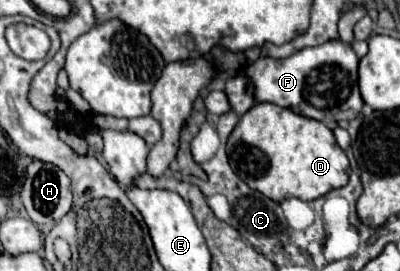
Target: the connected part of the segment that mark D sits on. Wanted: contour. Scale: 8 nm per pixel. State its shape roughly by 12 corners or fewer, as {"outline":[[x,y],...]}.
{"outline":[[254,104],[230,134],[234,172],[282,202],[348,184],[332,130]]}

